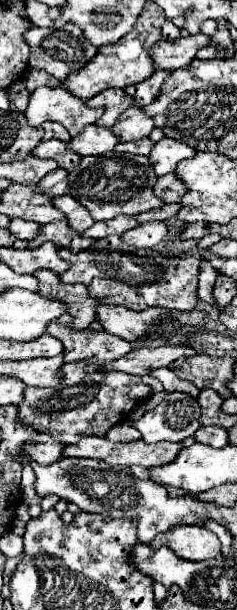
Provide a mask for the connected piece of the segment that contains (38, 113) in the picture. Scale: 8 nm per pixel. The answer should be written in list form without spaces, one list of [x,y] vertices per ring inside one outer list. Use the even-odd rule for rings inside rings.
[[[39,87],[29,97],[25,117],[31,127],[39,127],[45,121],[57,121],[71,133],[71,137],[77,137],[83,127],[95,123],[103,111],[103,107],[87,107],[85,101],[77,99],[65,87]]]

